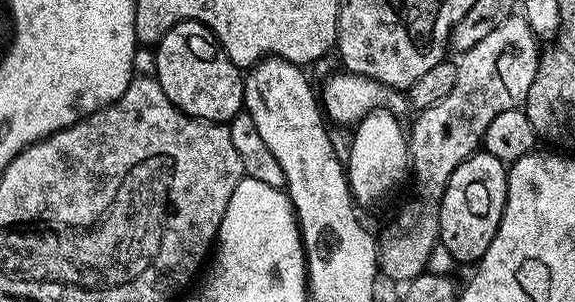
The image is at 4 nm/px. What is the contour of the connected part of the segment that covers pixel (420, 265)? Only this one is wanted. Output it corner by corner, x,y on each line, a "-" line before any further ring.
515,16
504,20
496,32
484,36
480,44
473,46
467,54
457,59
456,84
452,84
452,92
444,96
432,108
417,111
418,119
414,127
408,130
409,141
409,173
414,173
414,195
399,208
394,214
394,219
382,230
382,235
377,235
378,244
378,268
383,279
391,278
394,282
405,284
418,277
427,269
430,257
434,254
434,245
437,247
440,242
438,232
438,217
440,216
440,204
446,191
448,180
452,172
464,160
468,160
483,145
483,138
488,131
488,124
500,112
507,112
508,109
519,109
525,103
528,96
528,88
532,88
532,80
538,71
538,59
540,57
539,39
530,30
526,19
522,16

